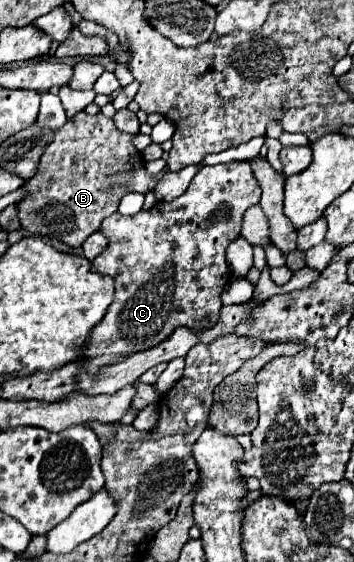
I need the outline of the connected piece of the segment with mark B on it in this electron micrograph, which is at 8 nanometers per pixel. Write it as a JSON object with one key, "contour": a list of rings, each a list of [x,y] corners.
{"contour":[[[81,112],[55,132],[53,144],[41,156],[37,176],[23,188],[29,190],[29,196],[17,204],[21,226],[35,236],[57,238],[77,248],[99,230],[101,220],[117,212],[125,194],[145,194],[155,188],[155,180],[147,176],[145,162],[133,146],[133,136],[117,130],[115,122],[101,112],[97,116]]]}

